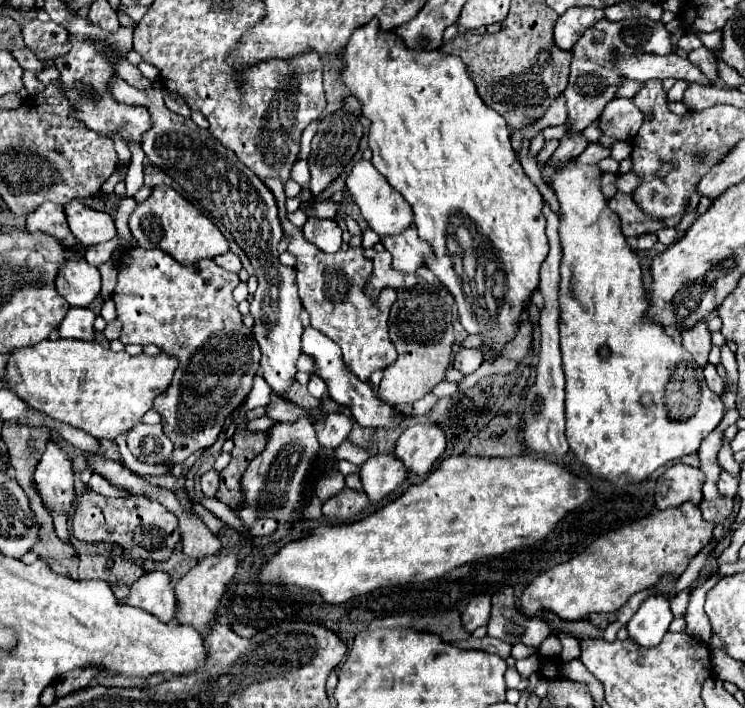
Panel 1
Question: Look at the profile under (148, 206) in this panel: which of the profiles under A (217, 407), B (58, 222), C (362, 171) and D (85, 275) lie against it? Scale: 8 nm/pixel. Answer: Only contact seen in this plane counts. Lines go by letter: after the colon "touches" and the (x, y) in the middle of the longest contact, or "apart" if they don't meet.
A: touches (172, 256)
B: apart
C: apart
D: apart

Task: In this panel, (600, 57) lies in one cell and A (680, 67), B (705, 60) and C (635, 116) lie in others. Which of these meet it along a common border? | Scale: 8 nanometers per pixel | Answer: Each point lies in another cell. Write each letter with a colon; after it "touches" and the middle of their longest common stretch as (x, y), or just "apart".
A: touches (637, 54)
B: apart
C: touches (605, 106)

